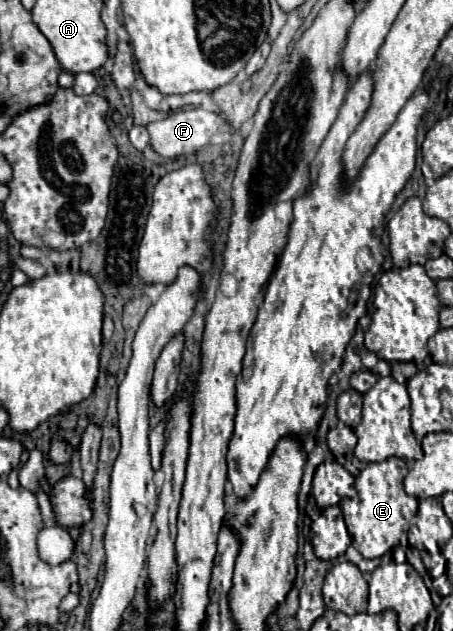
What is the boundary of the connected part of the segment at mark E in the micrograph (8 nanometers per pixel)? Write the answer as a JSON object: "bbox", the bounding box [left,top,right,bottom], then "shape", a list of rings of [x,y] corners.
{"bbox":[340,457,425,559],"shape":[[[388,457],[380,463],[368,463],[360,475],[355,478],[357,495],[345,498],[340,502],[340,508],[352,537],[352,546],[356,547],[366,559],[382,557],[386,551],[394,549],[400,541],[404,525],[416,515],[418,502],[425,499],[410,497],[404,491],[402,479],[406,477],[408,467],[404,459]]]}

